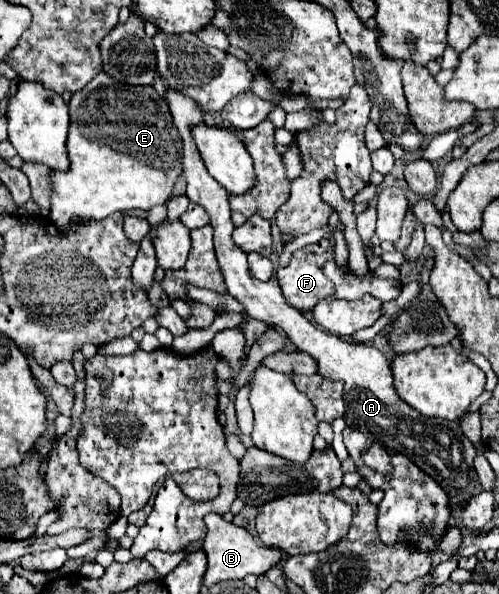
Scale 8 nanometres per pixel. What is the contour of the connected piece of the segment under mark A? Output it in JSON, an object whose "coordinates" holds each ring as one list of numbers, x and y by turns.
{"coordinates":[[166,90,166,102,170,106,170,112,174,116,174,126,178,128,182,142,184,142,184,160,182,166,186,166,186,196,194,202,206,208,210,216,210,226,214,228,214,246,216,246,216,258,220,264,220,270,224,274,224,282,228,292,244,306,244,314,256,320,266,322,268,326,280,326,288,338,294,342,294,346,306,354,310,354,318,364,318,374,328,380,342,380,344,382,344,398,346,398,346,418,360,428,366,428,372,432,386,448,406,456,410,462,414,462,422,472,426,472,438,486,446,490,446,494,462,504,468,502,476,490,478,490,478,474,474,470,474,458,478,454,476,446,464,436,458,422,446,422,444,418,426,418,418,414,414,408,406,406,394,394,392,388,392,370,386,360,386,356,374,348,366,346,354,340,344,340,334,334,328,334,326,330,320,330,316,324,308,322,298,310,294,310,284,298,278,282,270,278,268,282,256,280,246,262,246,252,240,250,232,242,232,230,234,224,230,220,230,196,218,182,208,174,202,156,196,148,196,142,192,138,192,128,204,122,202,108,188,98,186,94,178,94,178,90]]}

